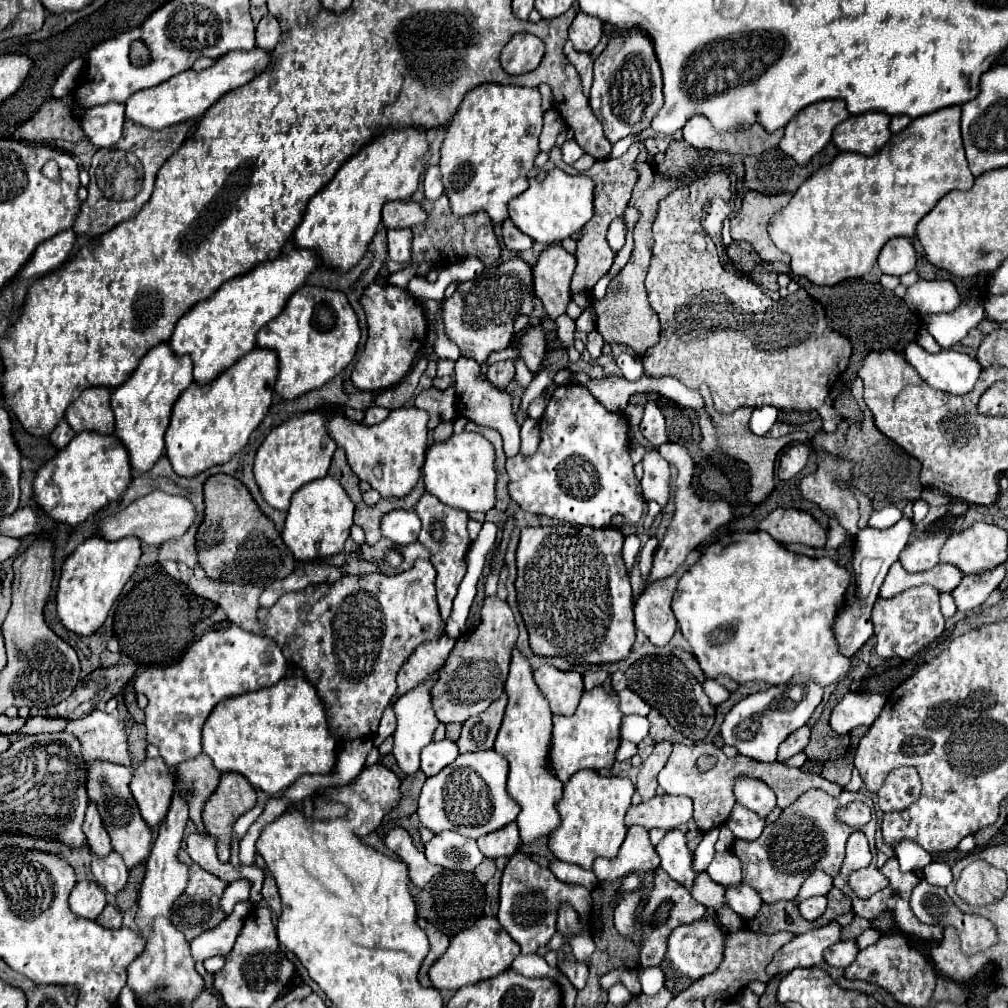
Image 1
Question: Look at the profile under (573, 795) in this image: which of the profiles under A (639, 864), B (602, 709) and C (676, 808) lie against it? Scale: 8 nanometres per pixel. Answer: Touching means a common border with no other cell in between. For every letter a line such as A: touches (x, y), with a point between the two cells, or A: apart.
A: touches (617, 852)
B: touches (580, 771)
C: touches (624, 816)

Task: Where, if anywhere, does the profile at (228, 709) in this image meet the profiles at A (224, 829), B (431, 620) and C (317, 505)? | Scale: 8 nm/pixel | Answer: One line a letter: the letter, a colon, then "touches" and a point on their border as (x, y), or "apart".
A: touches (241, 775)
B: touches (323, 709)
C: apart

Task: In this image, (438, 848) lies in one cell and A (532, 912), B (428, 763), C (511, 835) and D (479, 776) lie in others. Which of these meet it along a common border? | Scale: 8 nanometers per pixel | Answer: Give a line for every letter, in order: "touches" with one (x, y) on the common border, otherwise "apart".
A: apart
B: apart
C: touches (479, 849)
D: touches (457, 833)

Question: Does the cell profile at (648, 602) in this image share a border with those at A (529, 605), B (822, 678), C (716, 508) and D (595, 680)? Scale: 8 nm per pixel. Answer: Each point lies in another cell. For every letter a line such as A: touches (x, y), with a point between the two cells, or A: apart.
A: touches (634, 614)
B: touches (676, 588)
C: touches (675, 572)
D: apart

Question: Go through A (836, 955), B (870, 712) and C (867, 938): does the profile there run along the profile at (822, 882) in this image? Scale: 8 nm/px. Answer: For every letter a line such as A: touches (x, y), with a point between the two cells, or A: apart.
A: apart
B: apart
C: apart

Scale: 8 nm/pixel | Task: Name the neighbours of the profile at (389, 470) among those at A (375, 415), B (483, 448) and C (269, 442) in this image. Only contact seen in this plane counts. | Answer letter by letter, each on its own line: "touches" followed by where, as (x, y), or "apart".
A: touches (376, 423)
B: touches (423, 462)
C: touches (327, 431)

